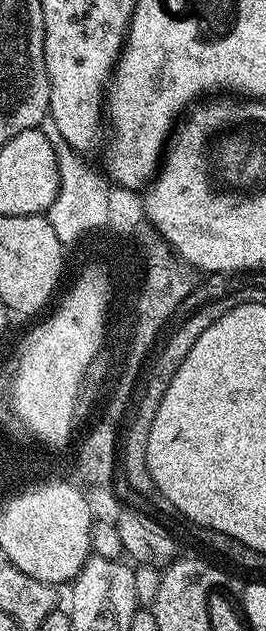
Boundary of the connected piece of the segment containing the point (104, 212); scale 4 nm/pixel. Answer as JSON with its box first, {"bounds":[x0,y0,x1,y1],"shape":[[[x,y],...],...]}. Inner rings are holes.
{"bounds":[40,116,112,246],"shape":[[[47,116],[43,120],[40,129],[48,136],[48,140],[53,144],[53,150],[57,156],[57,166],[60,172],[60,188],[57,196],[49,206],[46,217],[56,231],[56,236],[64,246],[76,241],[84,234],[104,227],[110,220],[112,208],[110,206],[110,196],[106,188],[105,179],[99,174],[94,174],[83,162],[83,158],[71,145],[64,140],[60,134],[55,120]]]}

